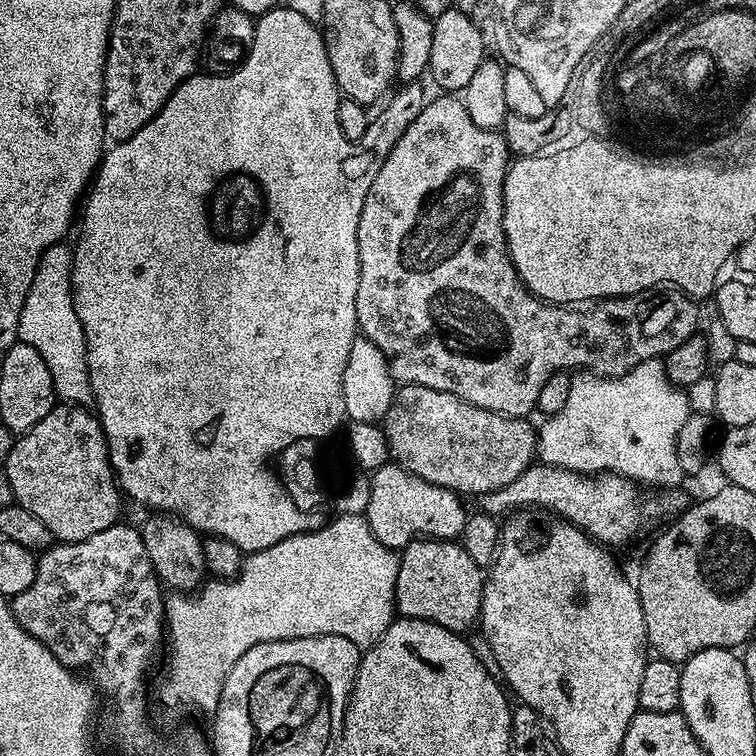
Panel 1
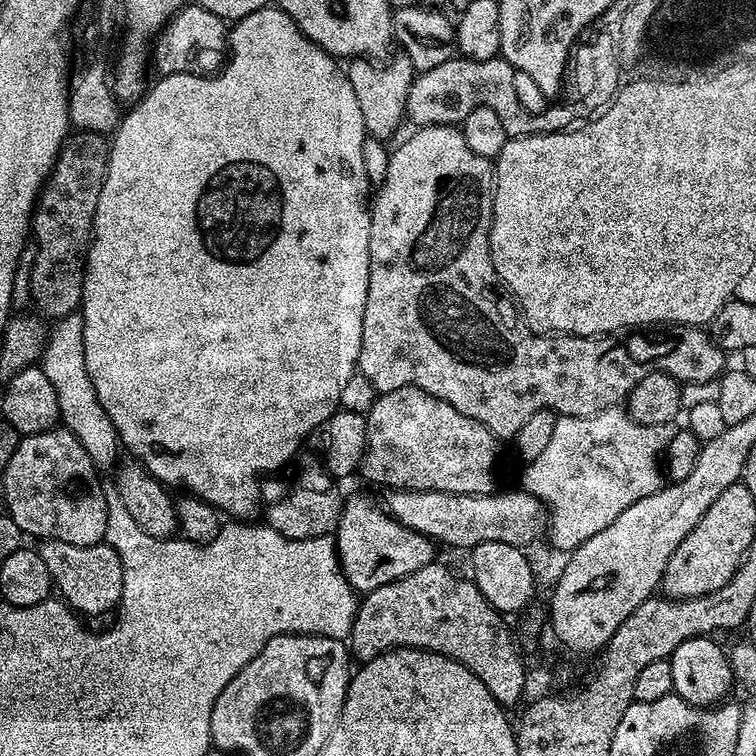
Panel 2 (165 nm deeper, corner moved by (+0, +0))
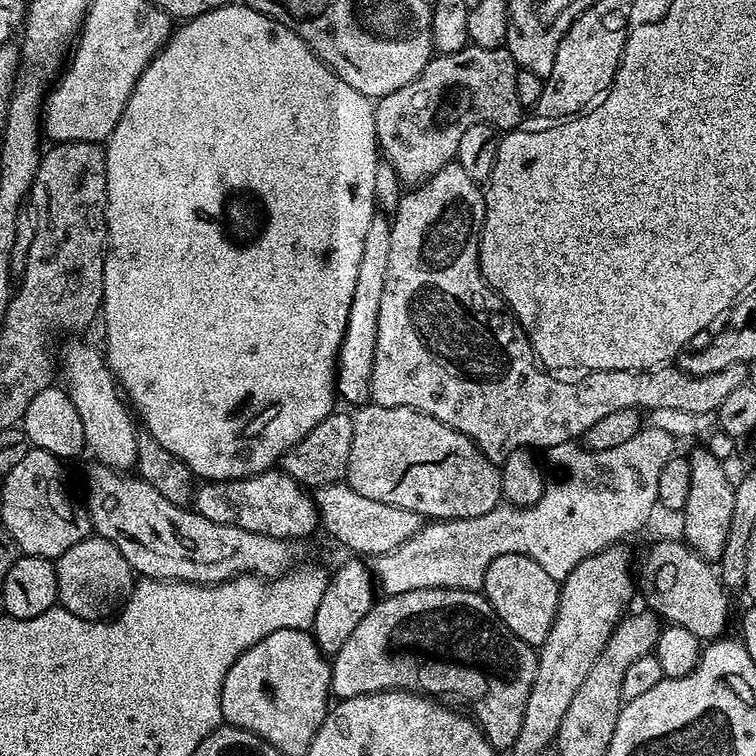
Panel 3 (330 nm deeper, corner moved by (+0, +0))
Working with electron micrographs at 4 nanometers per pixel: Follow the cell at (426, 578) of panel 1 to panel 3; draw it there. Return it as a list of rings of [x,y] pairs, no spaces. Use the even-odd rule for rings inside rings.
[[[427,588],[426,590],[410,590],[406,594],[397,596],[384,596],[373,603],[372,608],[354,626],[354,634],[346,638],[342,650],[338,650],[331,657],[332,666],[332,691],[331,695],[337,701],[349,700],[362,694],[371,692],[391,692],[393,690],[403,690],[405,692],[419,692],[431,698],[438,698],[441,704],[446,704],[450,708],[463,710],[467,715],[475,720],[476,724],[484,732],[492,745],[498,750],[511,749],[512,743],[518,738],[518,730],[522,730],[522,714],[526,714],[526,702],[532,693],[534,678],[536,677],[536,657],[537,649],[533,645],[522,642],[511,630],[498,618],[498,614],[490,606],[490,602],[480,592],[467,592],[461,588]]]

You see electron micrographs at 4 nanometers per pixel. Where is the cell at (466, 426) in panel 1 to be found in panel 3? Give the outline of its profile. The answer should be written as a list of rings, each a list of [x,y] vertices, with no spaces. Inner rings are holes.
[[[359,405],[351,413],[354,442],[350,442],[347,484],[365,498],[414,510],[429,521],[478,518],[502,500],[498,464],[486,458],[466,434],[406,406]]]

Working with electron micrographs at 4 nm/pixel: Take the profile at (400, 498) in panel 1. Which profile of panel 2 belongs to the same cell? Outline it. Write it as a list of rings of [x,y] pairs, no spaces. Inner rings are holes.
[[[356,492],[345,499],[344,509],[334,533],[336,554],[340,557],[340,568],[357,593],[367,594],[386,586],[422,566],[437,559],[437,545],[428,536],[407,528],[383,507],[380,508],[364,492]]]

